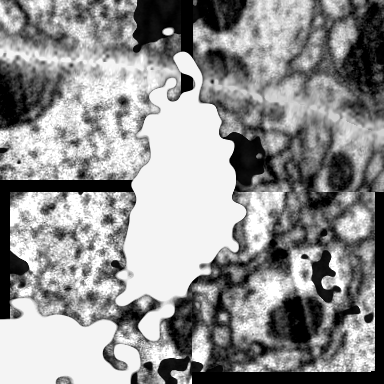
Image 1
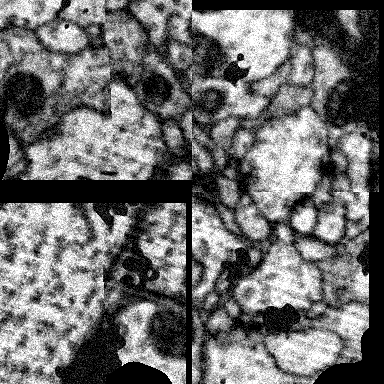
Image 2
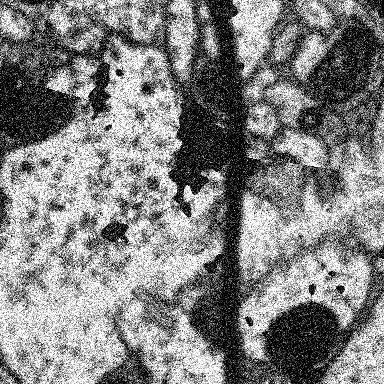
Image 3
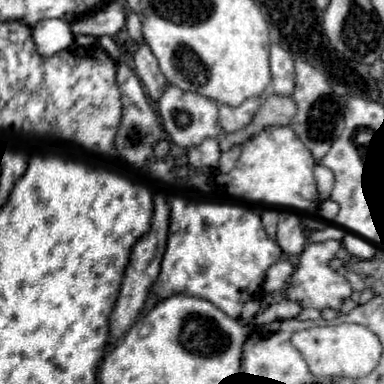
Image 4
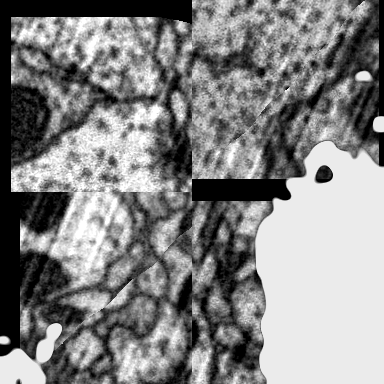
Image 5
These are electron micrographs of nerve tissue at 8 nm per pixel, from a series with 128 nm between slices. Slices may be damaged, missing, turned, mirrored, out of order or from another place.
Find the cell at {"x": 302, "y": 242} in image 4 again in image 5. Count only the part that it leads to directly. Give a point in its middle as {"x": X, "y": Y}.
{"x": 248, "y": 215}

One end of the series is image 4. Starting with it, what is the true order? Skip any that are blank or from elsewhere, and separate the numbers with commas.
4, 2, 5, 1, 3

